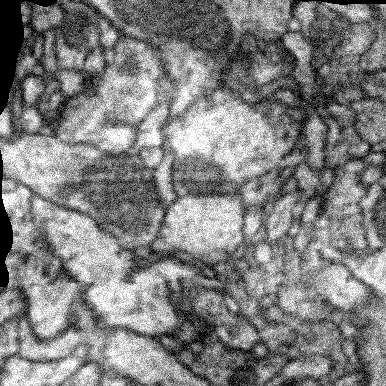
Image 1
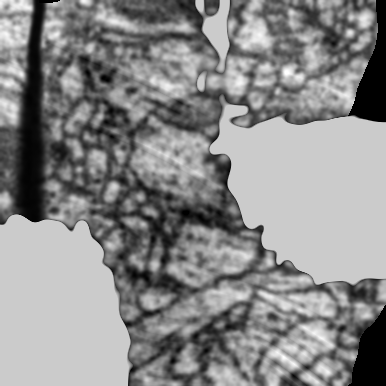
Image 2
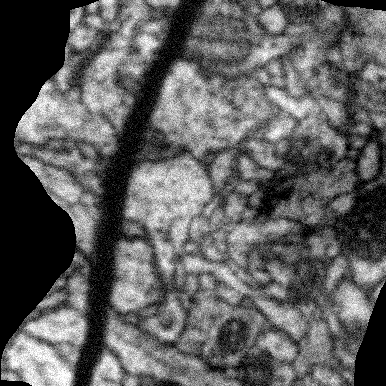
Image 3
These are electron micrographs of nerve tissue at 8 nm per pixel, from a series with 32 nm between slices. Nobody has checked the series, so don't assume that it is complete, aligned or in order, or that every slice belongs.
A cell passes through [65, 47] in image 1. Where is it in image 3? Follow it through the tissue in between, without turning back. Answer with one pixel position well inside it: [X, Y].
[81, 38]

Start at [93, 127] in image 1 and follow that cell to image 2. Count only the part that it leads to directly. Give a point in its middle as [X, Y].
[301, 52]

